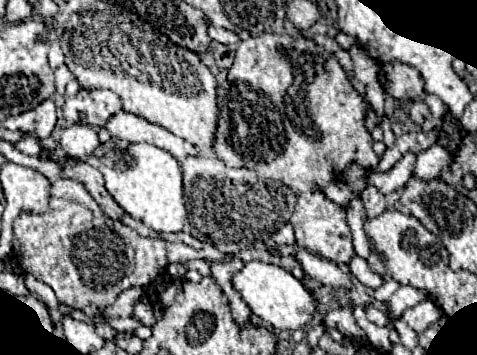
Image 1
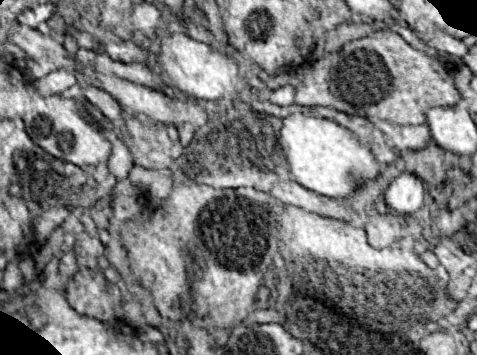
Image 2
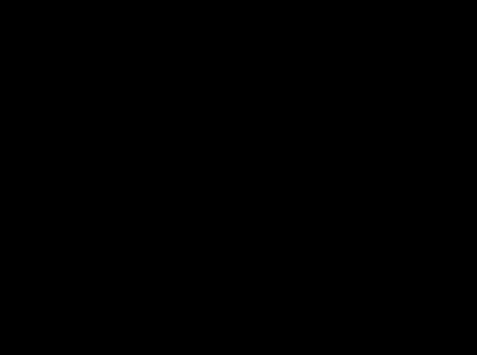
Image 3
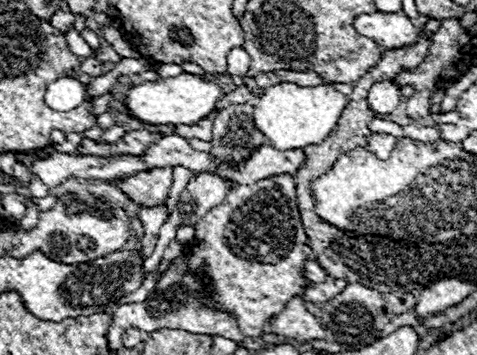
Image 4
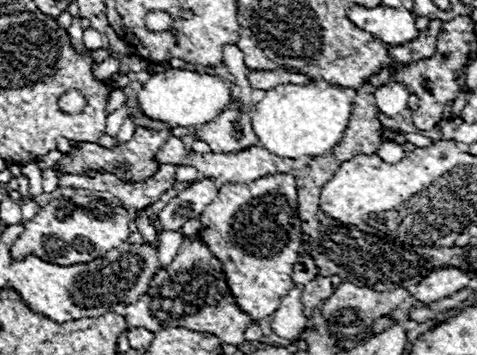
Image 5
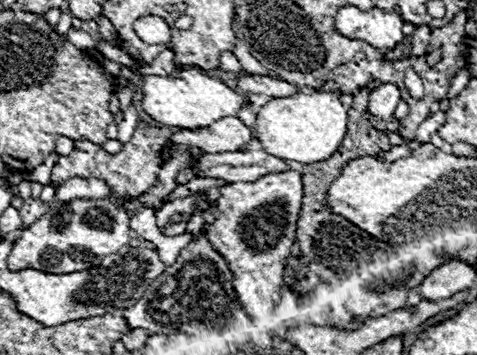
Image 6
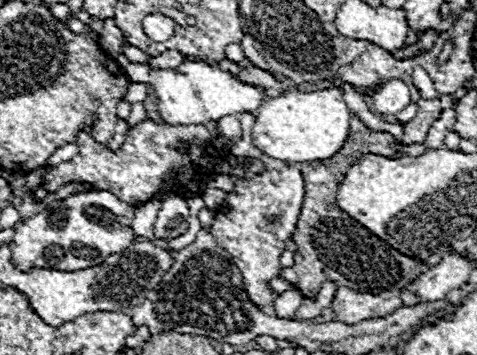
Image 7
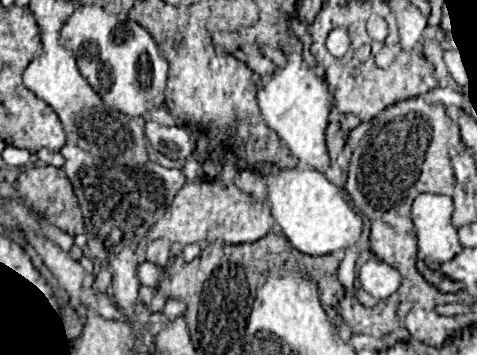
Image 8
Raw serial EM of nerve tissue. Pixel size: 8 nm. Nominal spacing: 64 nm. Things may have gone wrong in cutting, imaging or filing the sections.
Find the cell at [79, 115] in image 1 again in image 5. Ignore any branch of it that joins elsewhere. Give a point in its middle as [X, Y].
[391, 153]

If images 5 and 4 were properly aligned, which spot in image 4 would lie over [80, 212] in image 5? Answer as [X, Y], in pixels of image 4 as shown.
[87, 213]

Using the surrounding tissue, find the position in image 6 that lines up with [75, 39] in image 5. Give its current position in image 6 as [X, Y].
[64, 43]

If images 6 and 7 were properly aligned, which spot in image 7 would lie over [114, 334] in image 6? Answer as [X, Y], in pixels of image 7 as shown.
[118, 332]

